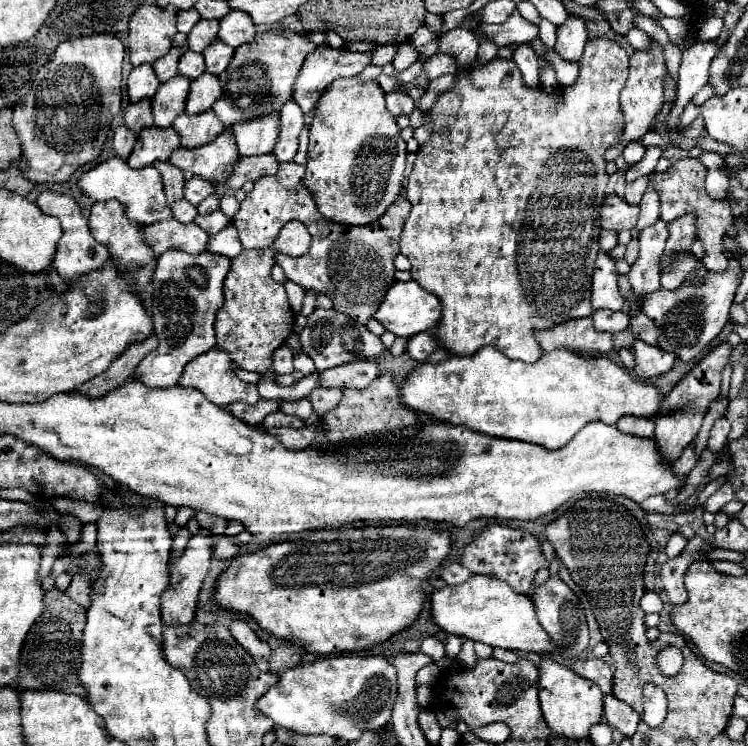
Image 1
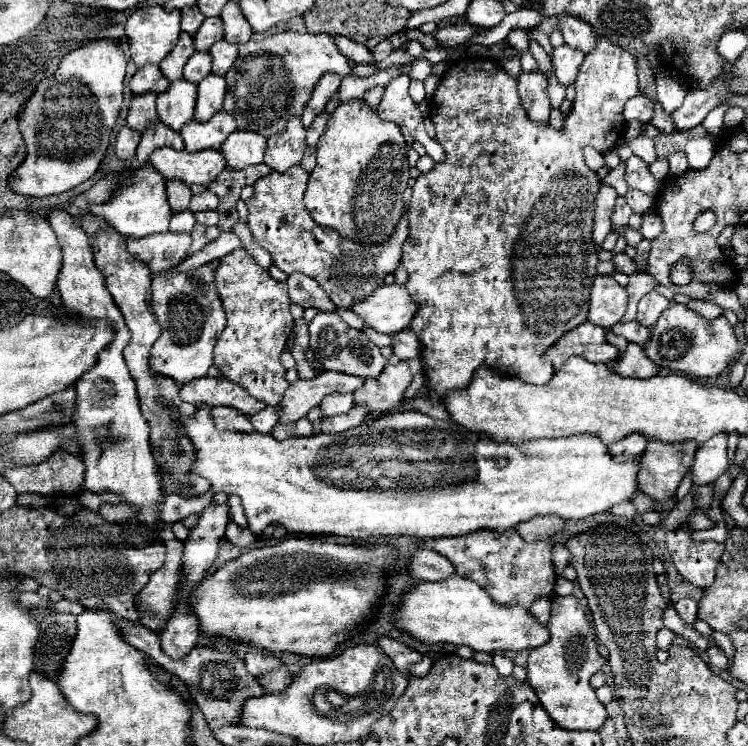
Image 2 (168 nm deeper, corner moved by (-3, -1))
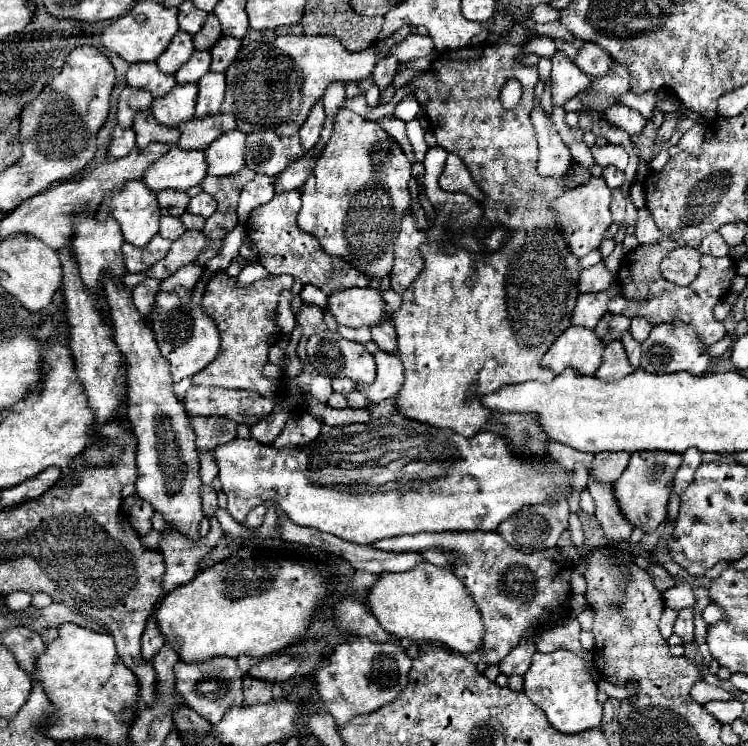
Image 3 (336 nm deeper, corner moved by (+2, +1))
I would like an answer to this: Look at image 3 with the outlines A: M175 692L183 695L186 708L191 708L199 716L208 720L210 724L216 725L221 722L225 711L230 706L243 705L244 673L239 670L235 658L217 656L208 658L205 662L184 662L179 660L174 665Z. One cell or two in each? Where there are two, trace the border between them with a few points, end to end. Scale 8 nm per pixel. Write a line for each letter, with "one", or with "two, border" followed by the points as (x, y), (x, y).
A: one

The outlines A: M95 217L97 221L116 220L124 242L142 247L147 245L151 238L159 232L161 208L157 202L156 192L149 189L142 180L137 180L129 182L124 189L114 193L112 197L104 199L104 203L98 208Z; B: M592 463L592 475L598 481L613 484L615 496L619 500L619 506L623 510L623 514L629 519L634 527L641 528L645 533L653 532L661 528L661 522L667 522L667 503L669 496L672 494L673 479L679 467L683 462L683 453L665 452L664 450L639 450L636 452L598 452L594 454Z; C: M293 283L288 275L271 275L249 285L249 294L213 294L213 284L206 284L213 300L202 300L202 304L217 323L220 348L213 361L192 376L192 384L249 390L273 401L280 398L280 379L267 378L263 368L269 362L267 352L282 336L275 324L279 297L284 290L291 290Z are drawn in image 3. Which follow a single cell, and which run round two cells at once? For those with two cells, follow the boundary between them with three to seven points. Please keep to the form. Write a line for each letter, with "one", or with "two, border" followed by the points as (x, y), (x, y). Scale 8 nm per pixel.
A: one
B: two, border (631, 453), (623, 472), (612, 483)
C: one

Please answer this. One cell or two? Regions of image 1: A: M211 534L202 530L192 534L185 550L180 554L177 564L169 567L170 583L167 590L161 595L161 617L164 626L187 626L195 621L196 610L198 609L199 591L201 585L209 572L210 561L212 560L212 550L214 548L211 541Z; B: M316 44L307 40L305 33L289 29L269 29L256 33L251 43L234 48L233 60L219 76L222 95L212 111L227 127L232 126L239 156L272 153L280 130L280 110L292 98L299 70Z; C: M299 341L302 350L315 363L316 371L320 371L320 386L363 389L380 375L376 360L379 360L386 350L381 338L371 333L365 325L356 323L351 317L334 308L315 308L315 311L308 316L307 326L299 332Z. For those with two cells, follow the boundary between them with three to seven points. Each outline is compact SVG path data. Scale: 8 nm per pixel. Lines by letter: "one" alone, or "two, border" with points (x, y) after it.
A: one
B: two, border (279, 111), (263, 114), (260, 117), (251, 118), (246, 121), (235, 122), (231, 125)
C: two, border (375, 361), (371, 359), (356, 359), (326, 368), (320, 372)

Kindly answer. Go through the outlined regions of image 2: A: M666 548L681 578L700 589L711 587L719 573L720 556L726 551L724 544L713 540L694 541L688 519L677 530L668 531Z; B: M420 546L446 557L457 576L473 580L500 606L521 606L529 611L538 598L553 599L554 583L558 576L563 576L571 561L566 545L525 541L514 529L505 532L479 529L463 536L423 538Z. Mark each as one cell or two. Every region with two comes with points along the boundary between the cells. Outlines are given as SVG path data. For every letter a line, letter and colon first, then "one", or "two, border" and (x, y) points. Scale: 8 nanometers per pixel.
A: one
B: two, border (553, 543), (550, 551), (551, 561), (557, 576)

